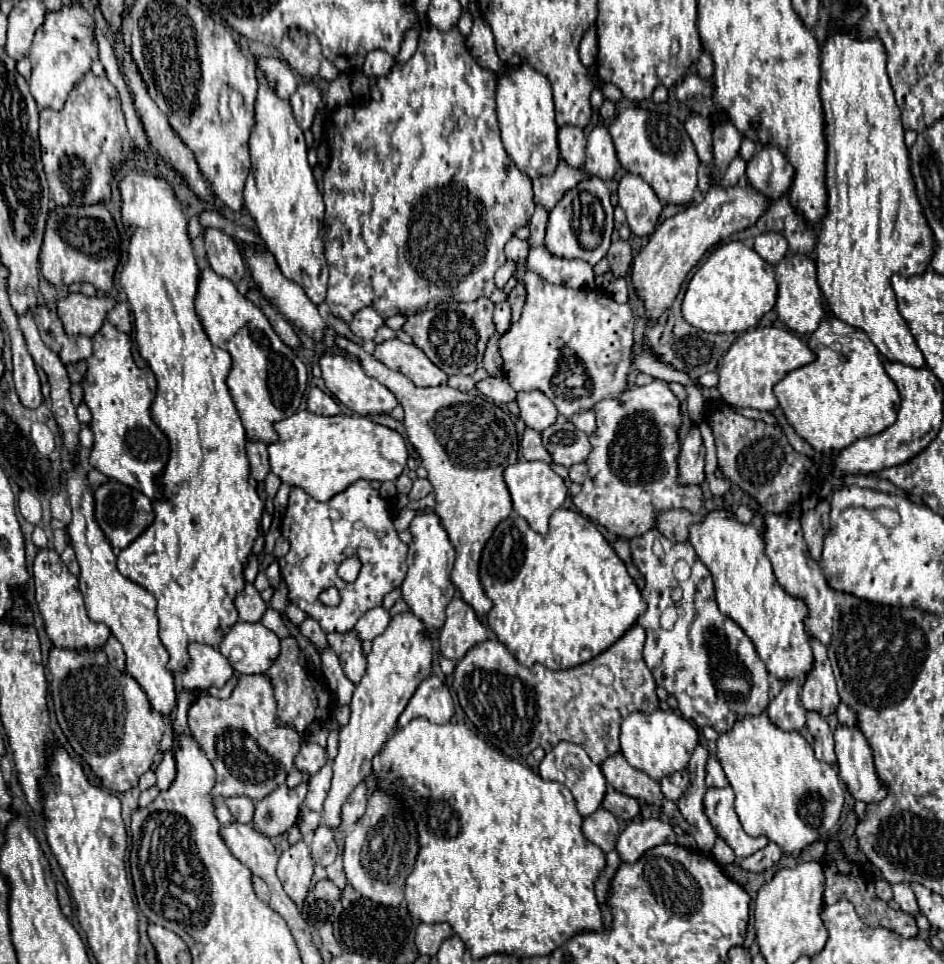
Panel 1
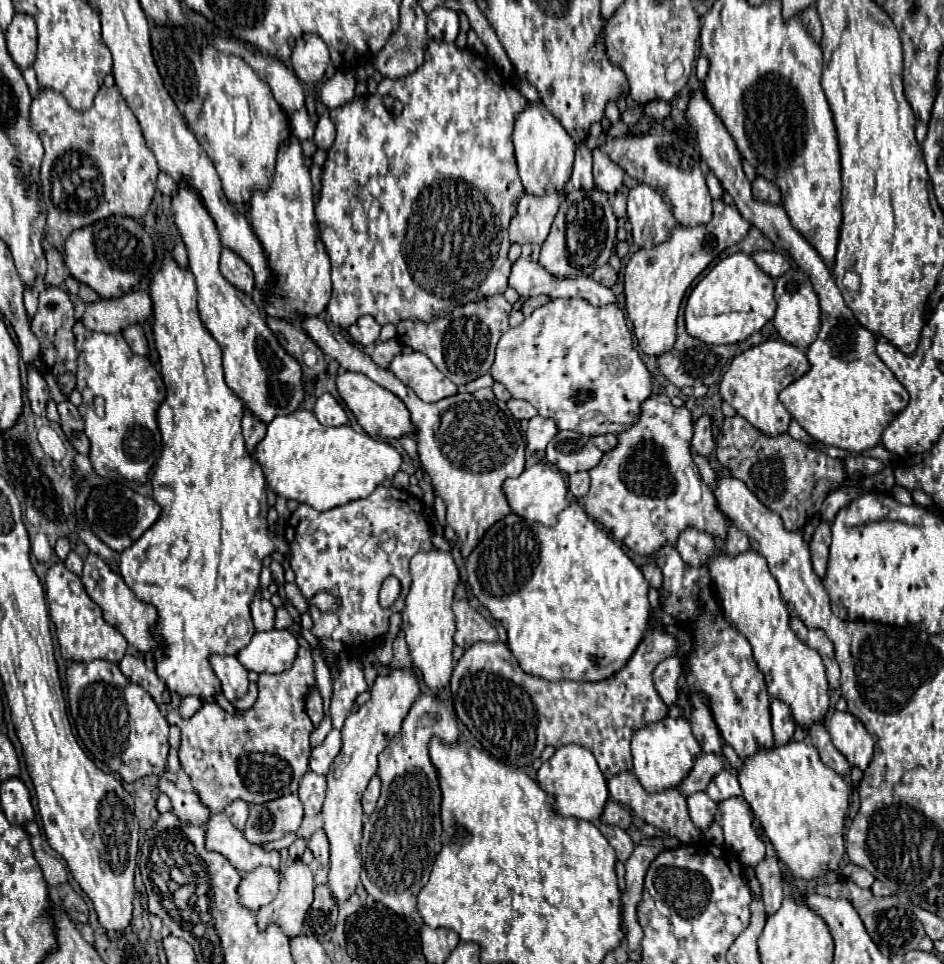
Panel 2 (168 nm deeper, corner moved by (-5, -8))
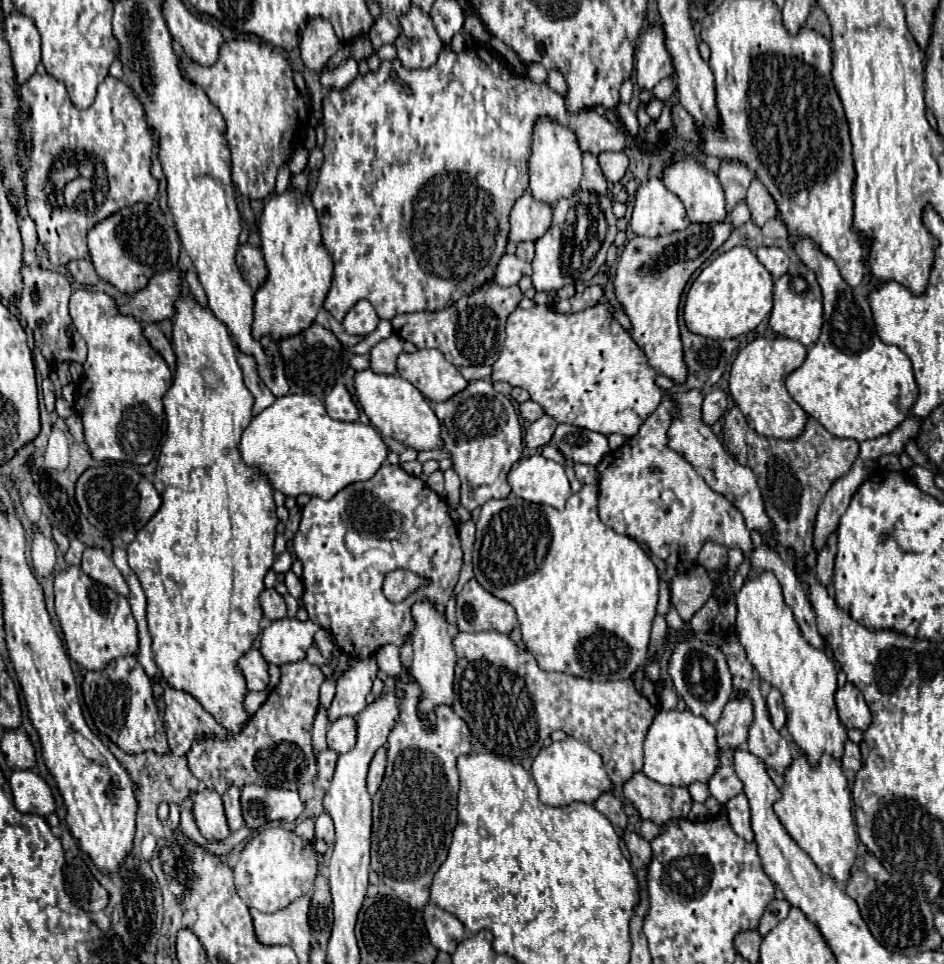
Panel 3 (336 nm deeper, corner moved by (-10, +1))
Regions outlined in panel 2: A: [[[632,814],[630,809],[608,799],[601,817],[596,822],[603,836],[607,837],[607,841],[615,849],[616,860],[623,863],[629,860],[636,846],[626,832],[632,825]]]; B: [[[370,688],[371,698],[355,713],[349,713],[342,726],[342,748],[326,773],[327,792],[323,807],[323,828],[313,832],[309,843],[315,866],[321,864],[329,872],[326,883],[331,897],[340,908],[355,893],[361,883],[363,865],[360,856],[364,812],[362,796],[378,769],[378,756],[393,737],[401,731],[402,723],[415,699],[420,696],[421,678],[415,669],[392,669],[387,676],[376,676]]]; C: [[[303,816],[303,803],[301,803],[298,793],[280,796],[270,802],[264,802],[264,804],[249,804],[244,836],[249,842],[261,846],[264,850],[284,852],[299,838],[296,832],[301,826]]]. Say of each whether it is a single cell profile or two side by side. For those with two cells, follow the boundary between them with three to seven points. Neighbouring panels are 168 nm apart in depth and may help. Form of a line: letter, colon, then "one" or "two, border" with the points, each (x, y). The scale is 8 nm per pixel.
A: two, border (598, 822), (618, 825), (625, 831)
B: two, border (323, 828), (329, 848), (329, 863), (326, 869)
C: two, border (295, 833), (286, 833), (279, 839), (263, 841), (258, 844)

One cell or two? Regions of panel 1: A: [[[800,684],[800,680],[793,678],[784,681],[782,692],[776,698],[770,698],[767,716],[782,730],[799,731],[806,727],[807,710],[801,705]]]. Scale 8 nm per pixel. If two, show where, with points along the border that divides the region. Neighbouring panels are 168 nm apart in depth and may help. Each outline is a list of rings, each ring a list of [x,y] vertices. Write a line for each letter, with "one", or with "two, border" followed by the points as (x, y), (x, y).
A: one

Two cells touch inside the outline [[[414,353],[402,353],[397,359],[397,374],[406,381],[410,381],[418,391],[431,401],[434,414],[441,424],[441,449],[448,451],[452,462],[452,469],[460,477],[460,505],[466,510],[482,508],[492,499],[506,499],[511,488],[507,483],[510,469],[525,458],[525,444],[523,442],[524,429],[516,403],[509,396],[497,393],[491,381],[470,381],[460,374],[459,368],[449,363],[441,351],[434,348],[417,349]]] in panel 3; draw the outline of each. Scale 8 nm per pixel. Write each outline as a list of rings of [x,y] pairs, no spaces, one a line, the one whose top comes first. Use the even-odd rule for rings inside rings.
[[[434,348],[402,353],[397,359],[397,374],[410,381],[431,402],[442,402],[466,388],[468,382],[459,368],[449,363]]]
[[[470,381],[465,389],[442,402],[431,402],[434,414],[441,424],[441,449],[448,451],[452,462],[452,469],[460,477],[460,505],[466,510],[482,508],[492,499],[506,499],[511,488],[507,483],[510,469],[525,458],[525,444],[523,442],[524,429],[516,403],[509,396],[497,393],[491,381]]]

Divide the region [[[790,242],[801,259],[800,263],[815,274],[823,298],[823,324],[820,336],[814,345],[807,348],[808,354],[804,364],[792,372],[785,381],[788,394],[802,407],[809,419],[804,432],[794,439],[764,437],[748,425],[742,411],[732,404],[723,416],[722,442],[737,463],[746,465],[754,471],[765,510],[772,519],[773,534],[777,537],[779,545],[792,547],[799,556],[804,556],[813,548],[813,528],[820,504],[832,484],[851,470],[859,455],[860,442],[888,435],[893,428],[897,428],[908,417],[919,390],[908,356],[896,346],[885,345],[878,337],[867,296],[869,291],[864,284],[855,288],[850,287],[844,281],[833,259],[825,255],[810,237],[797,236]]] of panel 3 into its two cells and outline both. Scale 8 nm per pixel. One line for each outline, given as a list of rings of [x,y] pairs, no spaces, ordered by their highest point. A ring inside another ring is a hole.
[[[797,236],[790,242],[791,247],[801,259],[800,263],[815,274],[821,287],[823,324],[816,343],[807,348],[808,354],[804,364],[787,377],[785,388],[788,394],[802,407],[807,416],[818,421],[835,437],[854,439],[860,444],[865,440],[888,435],[893,428],[897,428],[908,417],[910,408],[919,395],[910,359],[898,347],[885,345],[878,337],[867,296],[869,291],[866,290],[864,284],[855,288],[850,287],[844,281],[833,259],[825,255],[810,237]]]
[[[733,404],[722,422],[725,448],[737,463],[750,467],[757,477],[777,542],[780,546],[792,547],[799,556],[806,555],[813,548],[813,528],[820,504],[832,484],[851,470],[859,455],[858,441],[835,437],[812,417],[807,419],[804,432],[794,439],[764,437],[748,425],[742,411]]]

